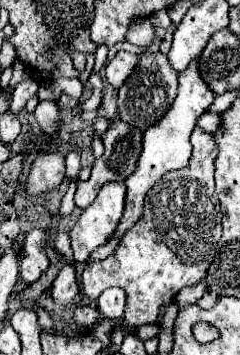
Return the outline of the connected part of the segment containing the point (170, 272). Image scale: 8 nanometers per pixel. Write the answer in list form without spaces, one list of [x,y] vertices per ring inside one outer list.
[[[195,127],[191,133],[191,145],[193,145],[193,153],[191,153],[189,165],[185,169],[165,173],[155,183],[155,187],[149,189],[145,197],[143,217],[135,223],[135,227],[131,227],[131,231],[127,231],[117,251],[105,261],[87,265],[83,271],[81,283],[83,283],[85,297],[89,301],[97,301],[97,297],[109,287],[121,287],[127,293],[127,307],[121,319],[125,327],[157,323],[161,307],[169,305],[183,287],[203,281],[215,257],[215,245],[221,239],[221,203],[219,203],[219,197],[215,195],[215,183],[213,183],[213,169],[215,169],[213,161],[217,157],[217,147],[213,143],[213,135],[201,131],[199,127]]]

